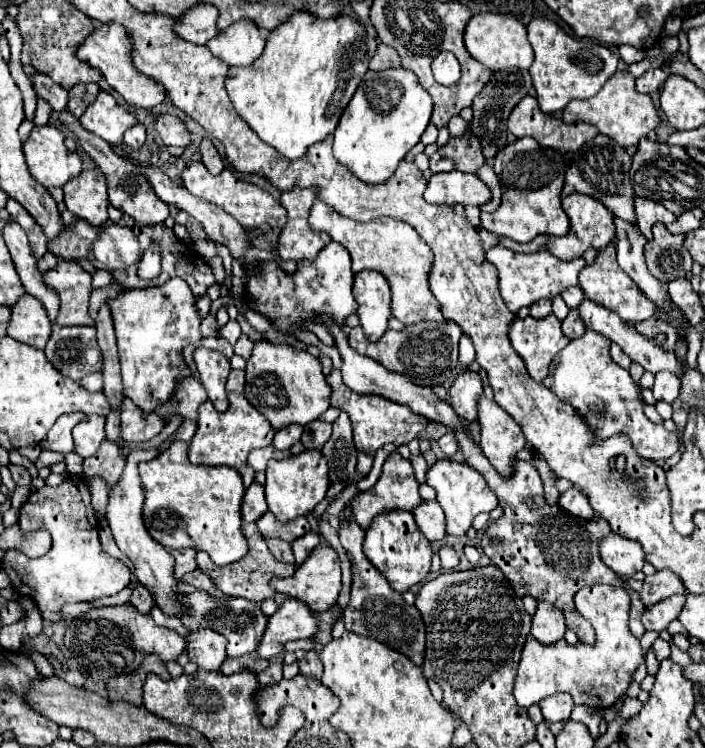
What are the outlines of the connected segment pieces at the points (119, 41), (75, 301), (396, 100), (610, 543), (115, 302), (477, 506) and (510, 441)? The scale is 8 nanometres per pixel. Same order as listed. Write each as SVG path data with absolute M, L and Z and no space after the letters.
M101 24L87 38L87 42L83 42L79 46L77 54L79 54L79 60L101 70L101 74L109 82L109 86L115 92L119 92L131 106L151 110L151 108L159 106L167 98L167 94L163 94L163 86L159 86L159 82L155 82L153 78L147 78L147 76L143 76L143 72L135 70L135 64L131 62L131 50L133 50L131 36L123 30L121 24Z
M59 262L53 270L43 274L43 282L61 298L61 310L57 316L59 326L93 324L89 316L91 274L87 274L77 262Z
M405 68L381 72L369 70L343 112L343 118L339 118L333 154L363 182L385 182L395 174L403 156L419 142L431 112L431 96L423 90L413 72Z
M609 534L601 542L601 558L603 562L621 576L633 576L637 570L643 568L643 548L639 542L621 538L619 534Z
M171 278L163 286L125 290L117 298L109 300L109 308L117 334L121 376L125 386L123 394L131 398L143 410L143 414L151 414L157 406L163 406L173 398L179 380L193 376L183 358L183 350L203 340L195 294L191 294L187 282L181 278Z
M447 458L437 460L427 472L427 484L435 488L437 502L445 510L447 534L463 536L469 530L469 526L473 524L477 514L491 512L493 508L497 508L497 498L495 498L493 490L487 486L485 478L479 472L471 470L471 466L467 466L465 462L455 462L455 460L447 460Z
M481 396L477 408L481 424L481 450L495 470L503 474L503 478L511 478L511 466L517 462L515 454L525 448L523 432L495 400Z

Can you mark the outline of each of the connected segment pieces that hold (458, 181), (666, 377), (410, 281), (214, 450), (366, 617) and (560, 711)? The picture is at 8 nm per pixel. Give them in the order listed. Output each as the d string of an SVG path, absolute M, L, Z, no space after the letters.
M439 172L427 182L425 200L433 204L463 204L463 206L483 206L491 200L491 192L485 182L475 174L465 172Z
M657 372L655 374L655 384L653 384L653 396L655 400L663 400L663 402L673 402L679 396L679 378L671 372Z
M315 200L309 216L309 224L315 230L327 232L335 242L343 244L353 260L353 272L361 272L365 268L381 272L389 286L391 286L391 310L397 320L401 320L405 326L415 324L421 320L435 320L445 322L439 302L435 302L431 290L429 290L429 274L433 266L433 254L431 248L425 246L421 236L407 226L401 220L395 218L377 218L371 222L355 222L347 216L341 216L339 212L331 210L325 202Z
M237 392L229 394L227 412L217 412L209 400L203 402L197 412L197 432L189 444L189 460L195 466L231 466L241 474L243 484L249 486L255 478L255 470L251 470L251 466L247 464L249 452L253 448L269 446L275 436L275 430L267 426L267 418L263 418L263 414L259 414L247 402L247 398L243 398L243 394Z
M349 516L345 522L339 524L339 540L341 546L347 550L353 566L353 588L351 588L351 598L347 608L343 610L343 622L349 632L355 632L359 636L371 636L385 646L399 650L405 654L411 662L417 666L423 664L423 654L425 654L425 624L421 620L421 614L417 608L411 608L405 604L403 596L395 592L389 582L379 574L379 570L367 560L367 556L361 550L365 532L361 530L359 524Z
M561 692L561 694L555 694L555 696L549 696L549 698L541 700L539 706L541 706L543 718L547 722L559 722L559 720L569 720L575 702L569 694Z

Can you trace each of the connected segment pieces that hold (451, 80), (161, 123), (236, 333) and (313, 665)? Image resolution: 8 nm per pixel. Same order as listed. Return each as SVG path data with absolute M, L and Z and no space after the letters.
M441 52L435 60L433 60L433 74L437 76L437 82L443 86L451 86L459 80L461 70L459 70L459 62L453 58L451 52Z
M171 114L159 116L157 118L157 132L159 132L161 140L165 142L165 146L189 148L193 144L189 130L179 116L171 116Z
M231 320L231 322L227 322L227 326L223 326L223 328L219 330L219 334L221 334L227 342L235 344L237 338L241 336L241 328L239 328L239 324L237 324L235 320Z
M315 650L307 652L307 656L303 660L299 660L297 664L299 664L301 674L309 674L309 676L315 676L315 678L321 678L321 674L323 674L323 664L321 664L319 654Z

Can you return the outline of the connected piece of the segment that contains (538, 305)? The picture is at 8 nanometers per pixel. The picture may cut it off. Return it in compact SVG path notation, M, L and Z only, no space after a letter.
M539 300L539 302L535 302L535 306L531 306L529 308L531 310L531 316L533 318L545 318L549 312L551 312L551 300Z

